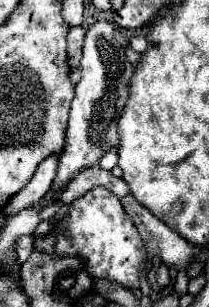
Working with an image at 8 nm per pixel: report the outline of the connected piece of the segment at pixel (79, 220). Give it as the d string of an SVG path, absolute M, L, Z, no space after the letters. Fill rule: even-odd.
M101 186L73 200L67 216L59 220L53 232L35 238L33 248L53 258L75 256L83 260L85 272L93 282L107 280L127 290L139 288L139 270L147 260L147 250L141 242L141 236L137 234L137 228L133 226L133 220L125 214L119 198Z

